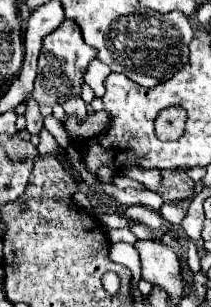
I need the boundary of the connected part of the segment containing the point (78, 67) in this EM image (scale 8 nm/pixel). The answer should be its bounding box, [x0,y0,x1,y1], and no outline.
[32,20,96,106]

